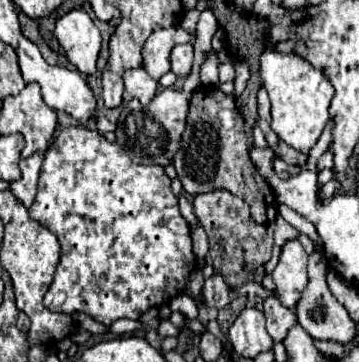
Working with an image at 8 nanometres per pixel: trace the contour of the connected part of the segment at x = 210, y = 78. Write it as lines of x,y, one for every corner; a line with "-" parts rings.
216,52
208,54
208,60
200,68
200,80
204,86
218,86
218,60

